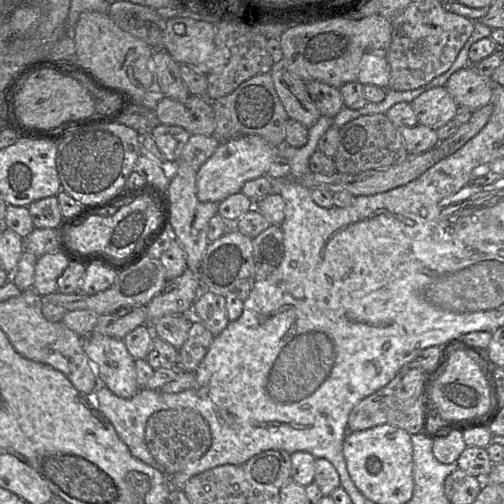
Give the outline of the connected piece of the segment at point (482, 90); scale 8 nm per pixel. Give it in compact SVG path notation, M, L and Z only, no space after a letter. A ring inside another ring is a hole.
M467 66L454 72L445 87L459 106L476 111L492 101L493 85L490 79L483 78L471 66Z

